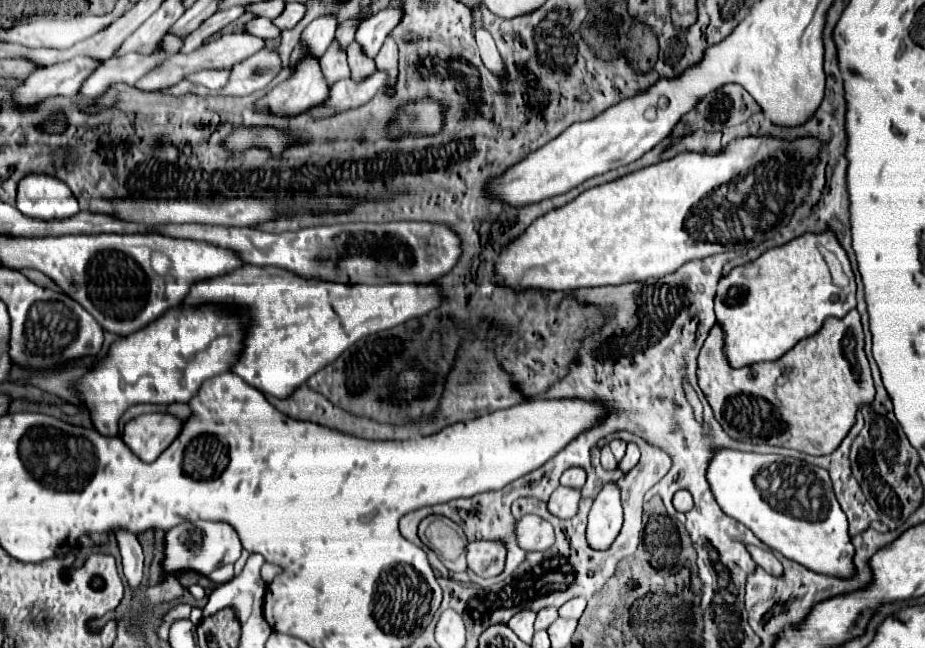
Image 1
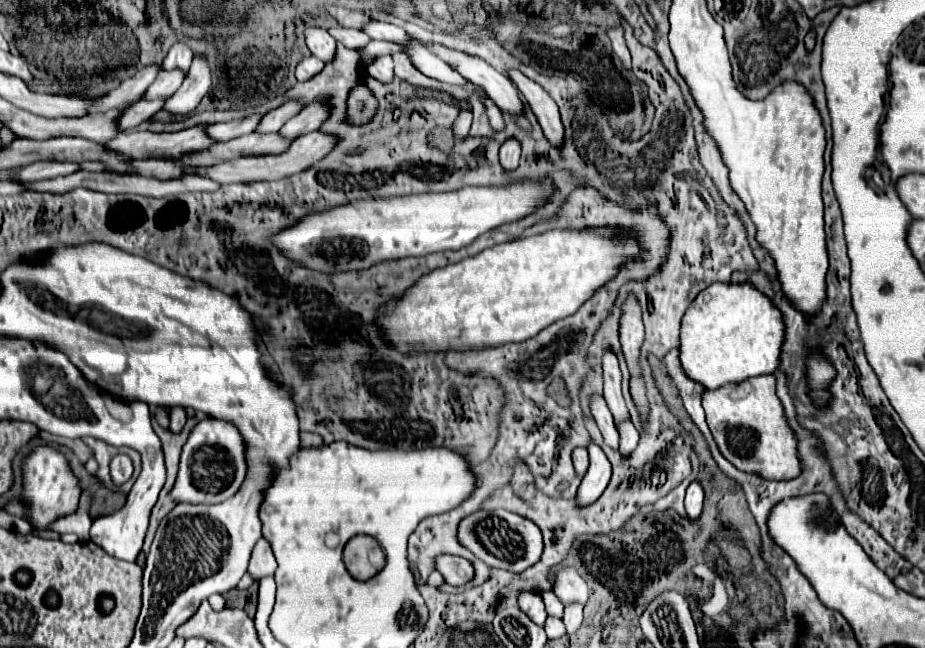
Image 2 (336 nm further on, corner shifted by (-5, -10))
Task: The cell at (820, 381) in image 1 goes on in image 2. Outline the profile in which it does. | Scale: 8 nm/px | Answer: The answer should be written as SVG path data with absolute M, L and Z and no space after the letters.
M763 374L741 384L703 392L707 424L721 454L739 470L761 474L767 480L791 480L801 474L803 464L797 450L797 436L787 422L783 404L775 392L775 376Z

